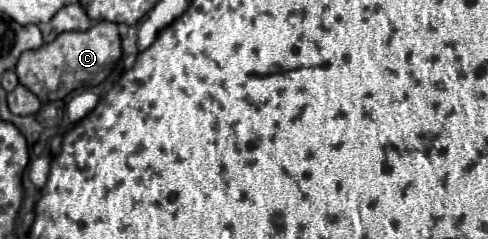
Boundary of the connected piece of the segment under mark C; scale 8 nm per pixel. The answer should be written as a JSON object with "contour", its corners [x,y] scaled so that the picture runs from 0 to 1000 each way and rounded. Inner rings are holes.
{"contour":[[[197,92],[184,109],[176,134],[127,134],[115,151],[111,176],[82,192],[78,209],[57,209],[41,234],[41,259],[33,276],[33,318],[45,360],[53,360],[61,385],[70,385],[86,427],[102,418],[127,418],[143,385],[172,368],[172,360],[201,360],[230,293],[230,276],[246,243],[246,151],[242,151],[242,109],[234,92]]]}

